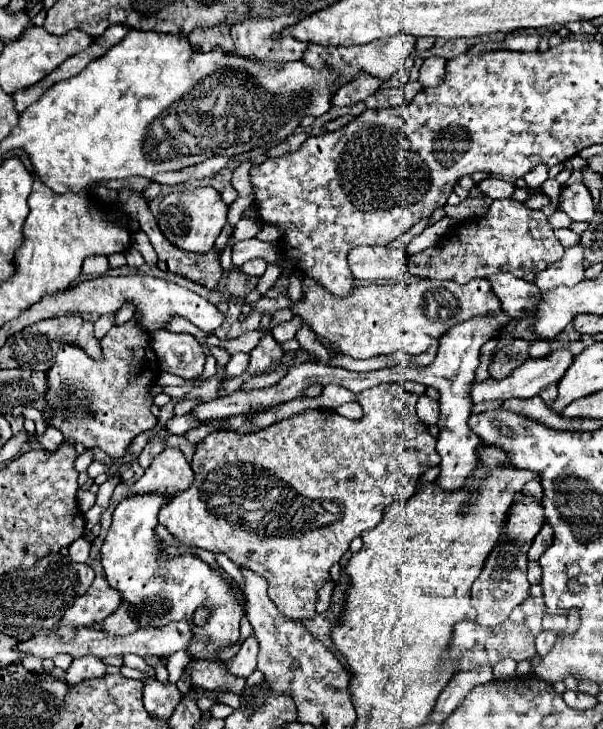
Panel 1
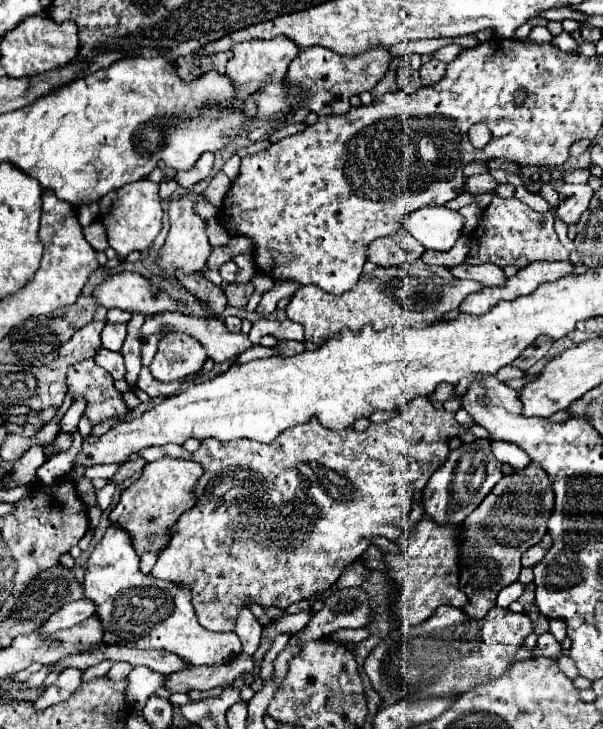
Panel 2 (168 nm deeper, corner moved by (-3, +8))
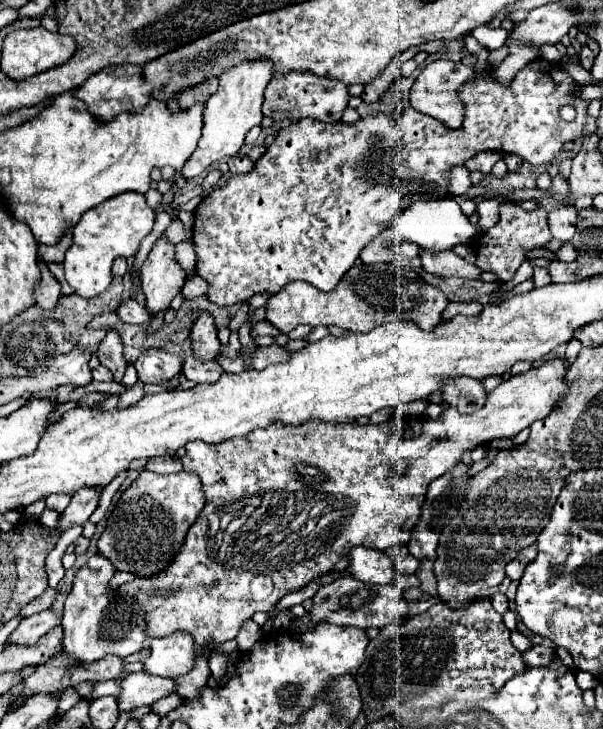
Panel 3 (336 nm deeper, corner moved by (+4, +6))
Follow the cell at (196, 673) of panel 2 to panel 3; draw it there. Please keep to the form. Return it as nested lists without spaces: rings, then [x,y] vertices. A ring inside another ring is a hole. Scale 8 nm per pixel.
[[[135,672],[123,678],[121,688],[121,696],[117,698],[119,712],[139,708],[143,704],[155,704],[159,698],[165,698],[175,692],[177,682],[173,678],[159,678],[155,674]]]

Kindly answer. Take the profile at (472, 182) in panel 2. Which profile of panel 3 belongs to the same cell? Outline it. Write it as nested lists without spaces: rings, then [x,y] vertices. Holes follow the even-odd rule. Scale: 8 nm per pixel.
[[[455,166],[451,170],[451,176],[449,176],[449,190],[453,196],[463,196],[469,192],[471,188],[471,178],[469,178],[469,172],[465,166]]]

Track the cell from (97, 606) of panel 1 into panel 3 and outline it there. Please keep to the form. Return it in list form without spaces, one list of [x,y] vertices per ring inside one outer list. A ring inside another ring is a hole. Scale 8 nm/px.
[[[49,608],[49,610],[43,610],[39,614],[23,618],[21,624],[15,628],[15,632],[9,636],[9,640],[11,640],[11,644],[31,646],[55,626],[61,626],[61,614],[53,608]]]

